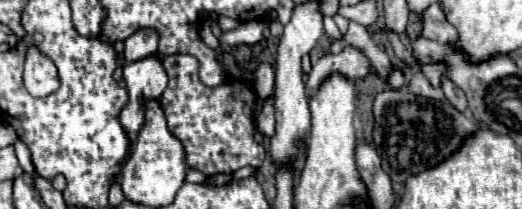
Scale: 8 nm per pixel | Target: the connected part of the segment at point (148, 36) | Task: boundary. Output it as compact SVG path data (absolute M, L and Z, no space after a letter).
M136 30L136 34L124 40L124 60L136 62L146 56L152 56L158 50L156 30Z

